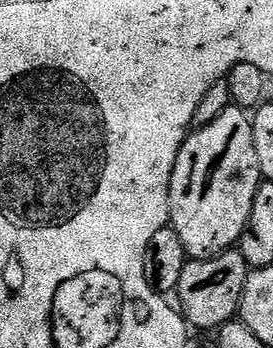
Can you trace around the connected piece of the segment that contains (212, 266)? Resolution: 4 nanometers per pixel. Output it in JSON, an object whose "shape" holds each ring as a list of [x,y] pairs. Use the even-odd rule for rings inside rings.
{"shape":[[[231,249],[212,259],[190,259],[180,275],[180,285],[176,292],[176,303],[191,328],[217,332],[219,327],[231,322],[239,314],[242,294],[246,284],[248,268],[241,250]]]}

